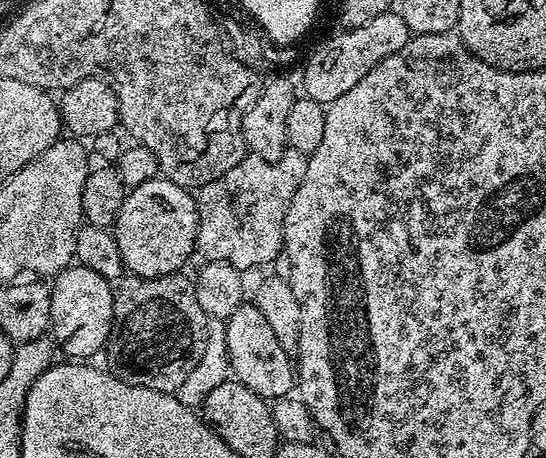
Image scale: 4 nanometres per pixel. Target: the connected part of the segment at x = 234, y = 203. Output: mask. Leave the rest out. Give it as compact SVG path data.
M291 150L284 153L282 158L267 160L246 154L238 166L226 170L222 178L214 182L206 182L195 193L196 209L198 210L198 230L196 231L196 247L199 255L205 261L221 259L239 270L256 268L259 264L271 265L276 257L284 251L284 223L286 210L290 210L290 198L302 186L302 178L306 178L308 156L303 152Z

